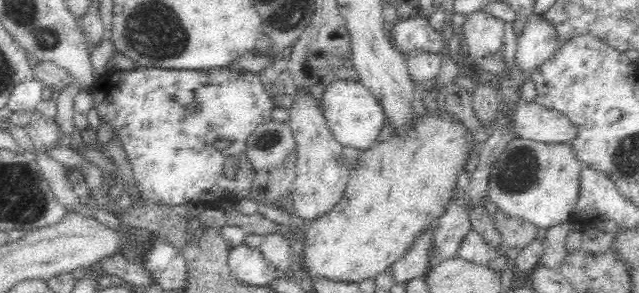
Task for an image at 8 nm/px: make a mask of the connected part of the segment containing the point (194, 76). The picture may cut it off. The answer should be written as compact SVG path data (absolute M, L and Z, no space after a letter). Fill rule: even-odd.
M140 66L133 71L112 70L97 76L91 89L95 92L94 107L100 120L108 122L114 128L114 134L121 139L133 167L134 186L147 202L167 207L190 201L216 206L223 198L223 191L232 191L240 199L250 197L258 174L244 155L244 144L258 125L272 120L271 114L275 108L268 89L262 86L254 73L236 73L234 69L228 71L226 67L208 72L188 72ZM216 138L228 140L226 146L216 146L220 152L212 146ZM228 156L238 160L236 176L232 180L224 174L224 162Z

